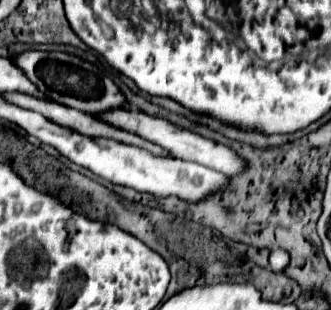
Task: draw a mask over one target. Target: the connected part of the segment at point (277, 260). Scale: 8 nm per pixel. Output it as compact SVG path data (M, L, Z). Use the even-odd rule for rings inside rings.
M276 248L276 250L270 250L270 270L272 272L282 272L288 268L290 264L290 254L282 248Z

